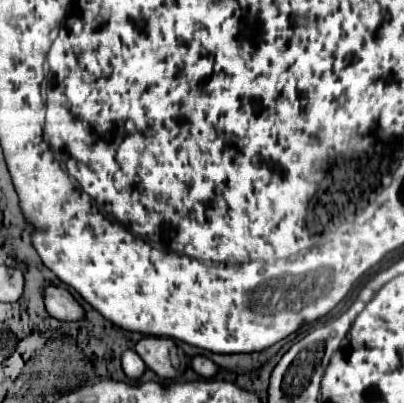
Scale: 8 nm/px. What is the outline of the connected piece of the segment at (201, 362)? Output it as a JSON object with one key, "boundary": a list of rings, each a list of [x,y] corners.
{"boundary":[[[194,355],[194,357],[190,359],[190,365],[192,365],[192,369],[194,369],[198,375],[202,375],[202,377],[212,377],[212,375],[216,373],[216,369],[218,369],[210,359],[206,359],[206,357],[202,357],[202,355]]]}

